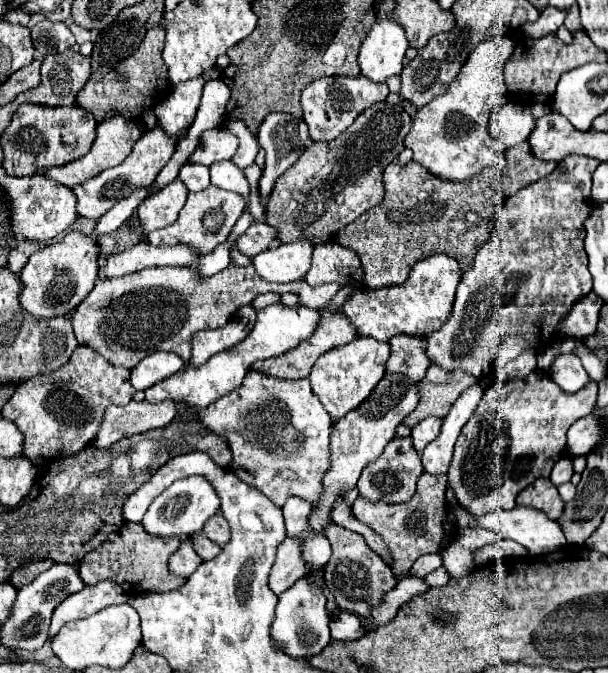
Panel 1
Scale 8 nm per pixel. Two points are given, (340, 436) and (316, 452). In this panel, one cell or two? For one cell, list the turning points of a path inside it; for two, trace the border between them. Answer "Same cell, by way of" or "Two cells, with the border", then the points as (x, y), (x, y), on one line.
Two cells, with the border (312, 505), (318, 503), (319, 496), (323, 491), (322, 479), (327, 471), (327, 468), (329, 468), (330, 435), (333, 422)

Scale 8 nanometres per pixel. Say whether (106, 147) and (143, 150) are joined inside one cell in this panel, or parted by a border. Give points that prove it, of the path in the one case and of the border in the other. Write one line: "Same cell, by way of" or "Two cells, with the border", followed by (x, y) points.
Two cells, with the border (73, 189), (79, 184), (98, 176), (101, 172), (121, 164), (131, 154), (135, 142), (141, 138), (142, 134)

